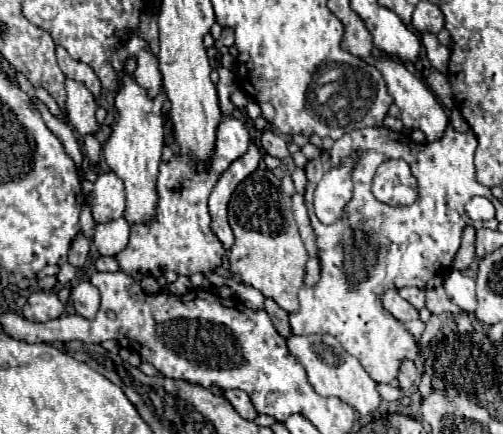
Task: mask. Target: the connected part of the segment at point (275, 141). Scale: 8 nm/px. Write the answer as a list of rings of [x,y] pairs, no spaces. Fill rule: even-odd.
[[[265,131],[265,133],[261,135],[261,145],[263,145],[265,153],[269,153],[269,155],[273,155],[273,157],[277,157],[277,159],[285,159],[285,157],[289,155],[285,139],[279,137],[279,135],[273,133],[273,131]]]

